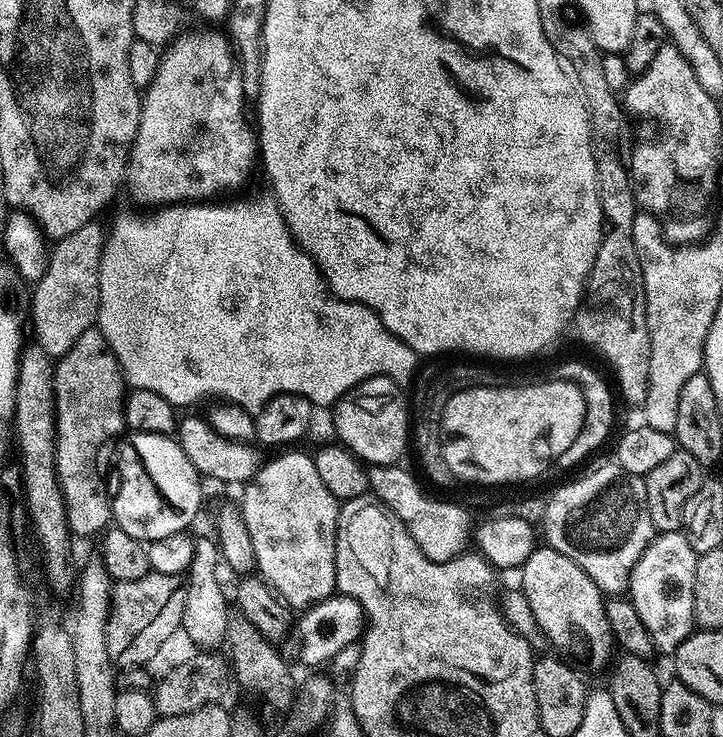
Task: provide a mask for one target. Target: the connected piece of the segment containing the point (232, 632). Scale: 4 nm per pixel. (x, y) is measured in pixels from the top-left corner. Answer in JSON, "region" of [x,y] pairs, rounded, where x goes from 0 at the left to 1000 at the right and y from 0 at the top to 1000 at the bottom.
{"region":[[[326,833],[315,844],[314,879],[314,889],[324,902],[325,927],[328,923],[346,943],[355,944],[368,959],[389,969],[397,967],[409,951],[412,923],[404,919],[402,904],[382,886],[383,875],[365,864],[339,836]]]}

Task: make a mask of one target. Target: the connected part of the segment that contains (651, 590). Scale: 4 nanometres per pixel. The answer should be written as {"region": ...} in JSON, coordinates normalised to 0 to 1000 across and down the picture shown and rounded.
{"region":[[[945,720],[914,722],[903,726],[869,787],[867,807],[888,848],[898,858],[909,886],[934,887],[938,877],[943,877],[946,867],[960,856],[960,773],[964,753]]]}

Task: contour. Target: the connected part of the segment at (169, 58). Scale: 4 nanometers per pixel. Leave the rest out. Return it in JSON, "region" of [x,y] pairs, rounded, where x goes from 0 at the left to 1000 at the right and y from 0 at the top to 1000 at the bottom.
{"region":[[[282,46],[279,49],[250,47],[223,75],[219,100],[213,103],[213,111],[202,121],[198,121],[194,138],[194,170],[188,178],[188,190],[183,195],[180,213],[180,250],[183,244],[183,261],[195,271],[199,280],[225,280],[228,277],[243,277],[248,274],[274,274],[281,269],[293,269],[297,261],[329,251],[340,243],[349,231],[351,220],[357,214],[357,185],[350,170],[336,157],[337,129],[340,121],[337,107],[332,104],[332,94],[326,85],[325,75],[318,69],[318,56],[314,47]]]}

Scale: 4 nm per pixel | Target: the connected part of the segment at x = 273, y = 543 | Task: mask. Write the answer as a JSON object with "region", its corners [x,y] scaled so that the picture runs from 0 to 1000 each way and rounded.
{"region":[[[393,611],[378,624],[367,623],[354,647],[336,658],[337,674],[331,674],[329,682],[335,703],[340,703],[340,719],[346,719],[346,730],[351,730],[354,776],[394,820],[420,828],[465,803],[465,710],[470,684],[462,670],[451,665],[432,619],[404,612],[409,611]]]}

